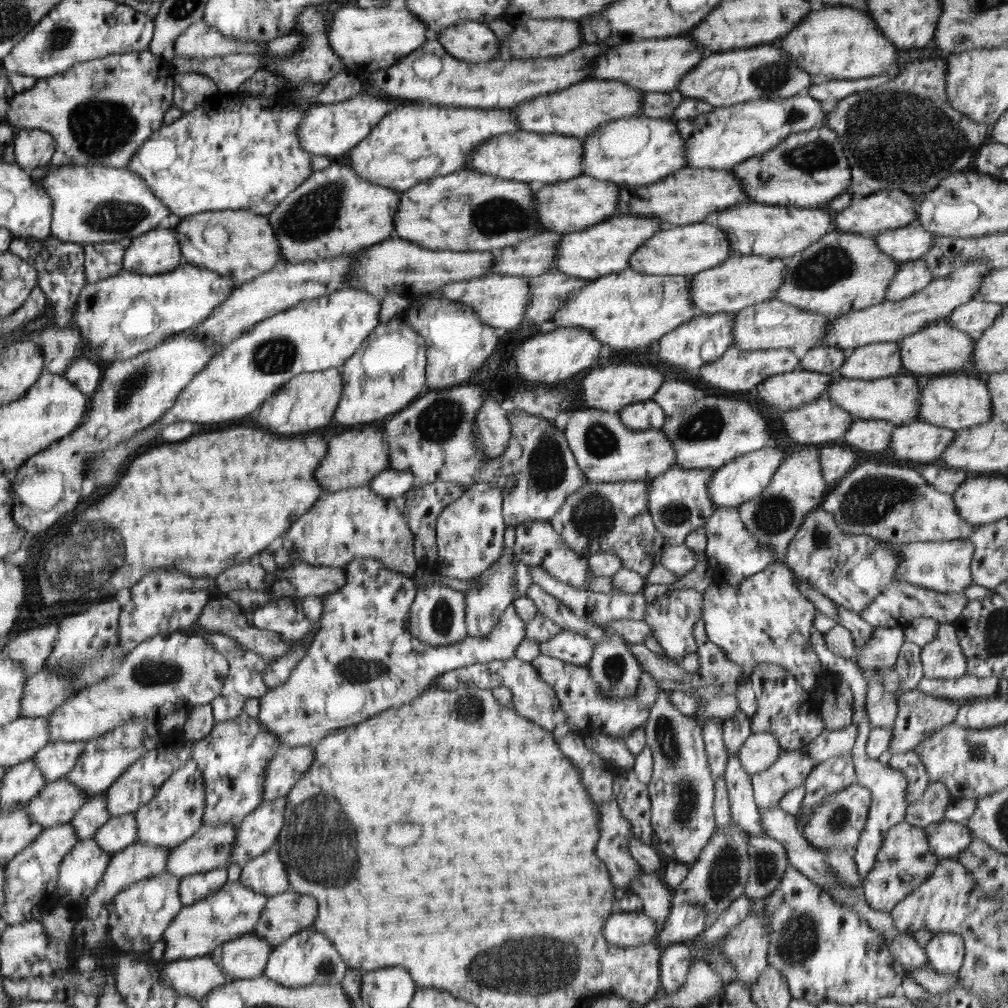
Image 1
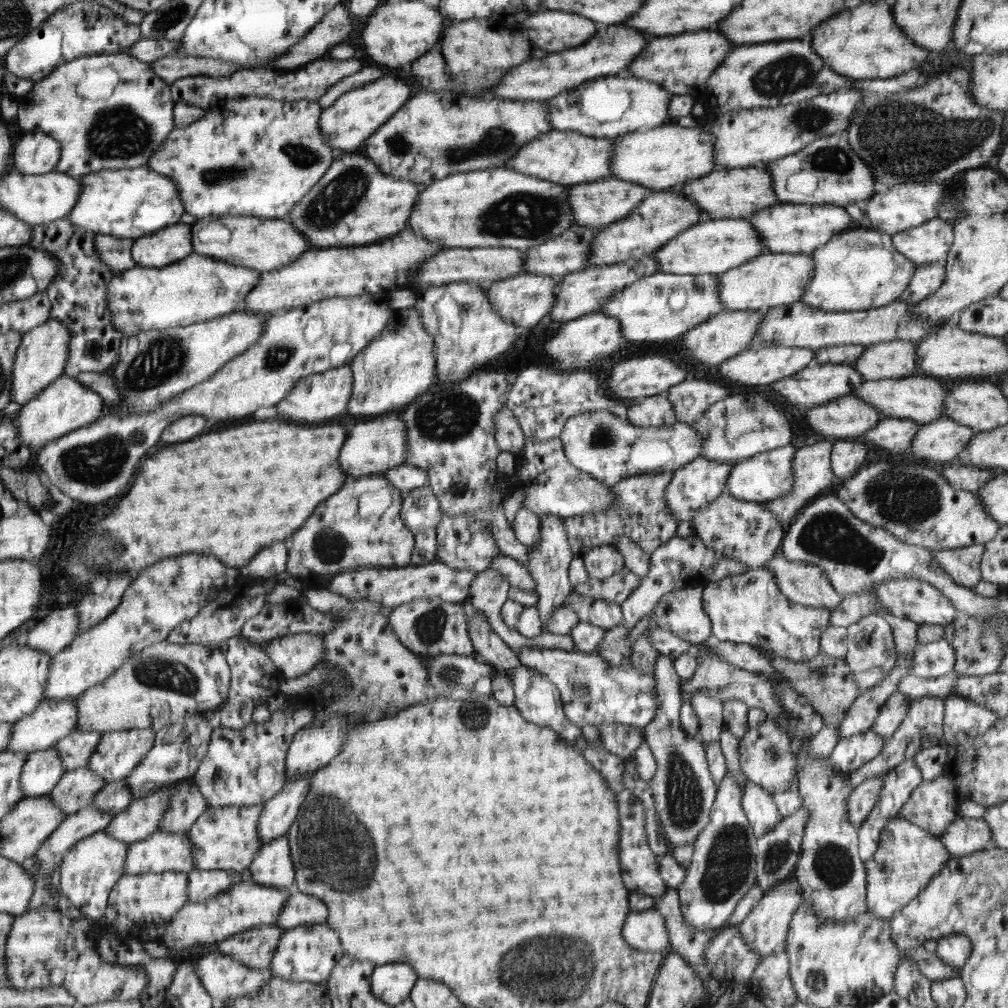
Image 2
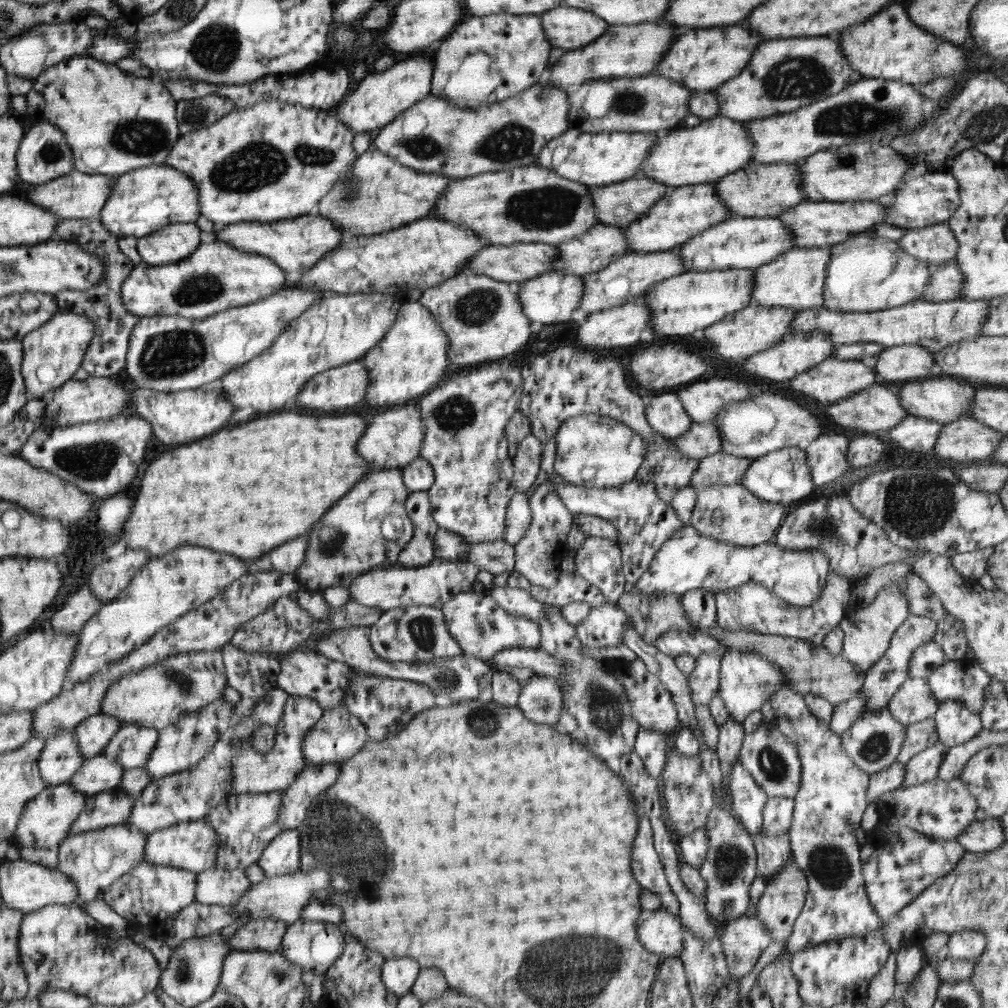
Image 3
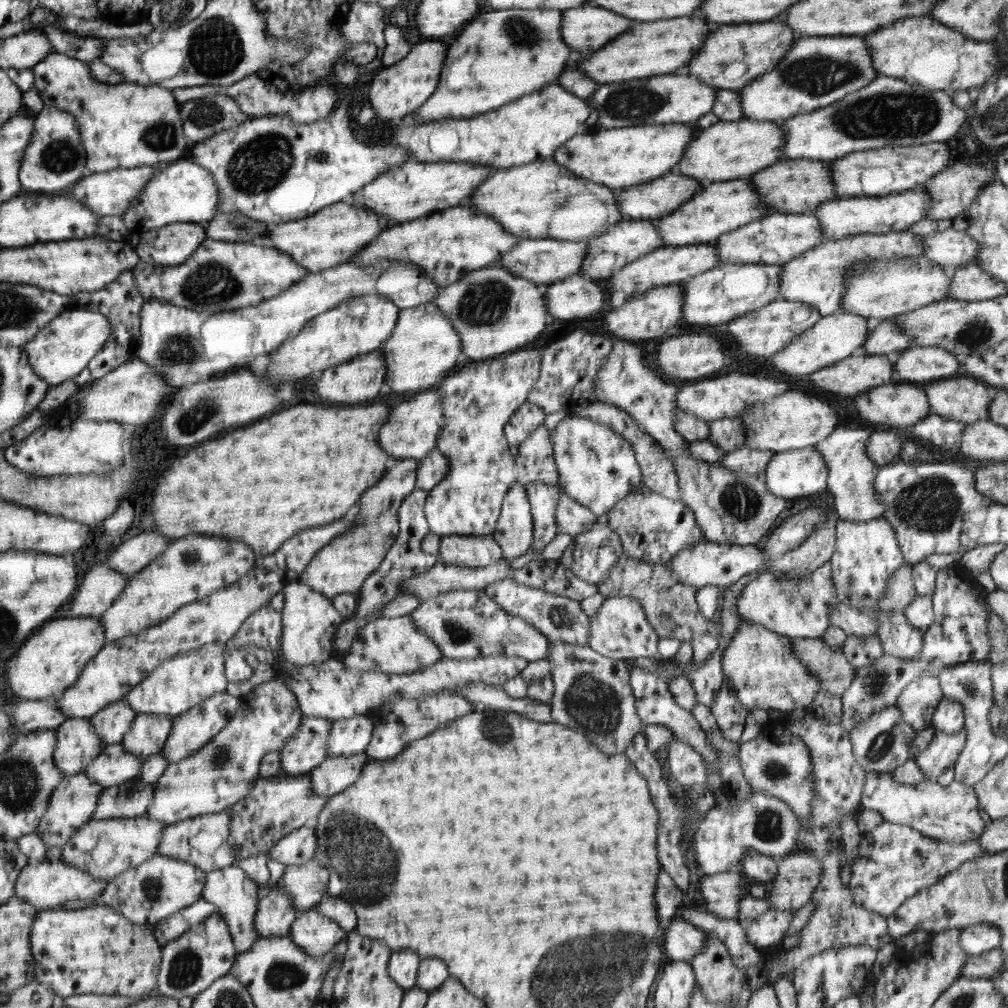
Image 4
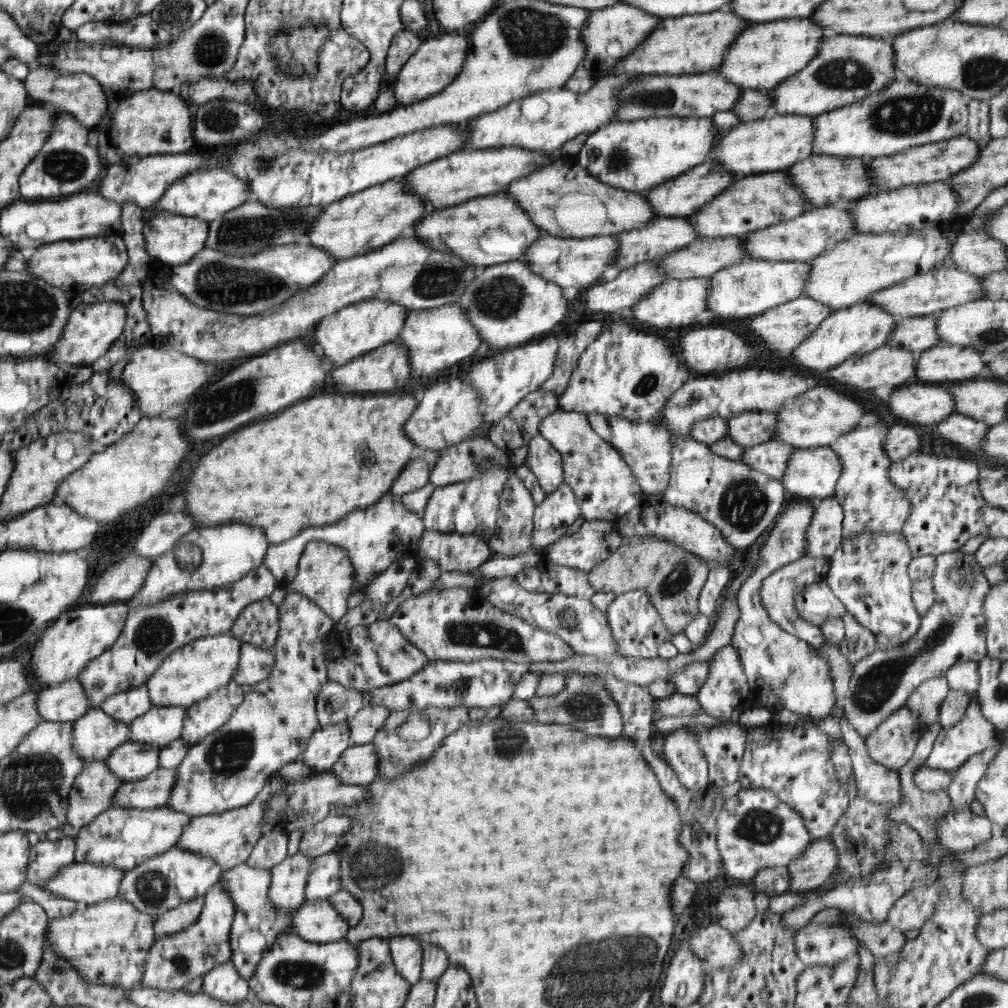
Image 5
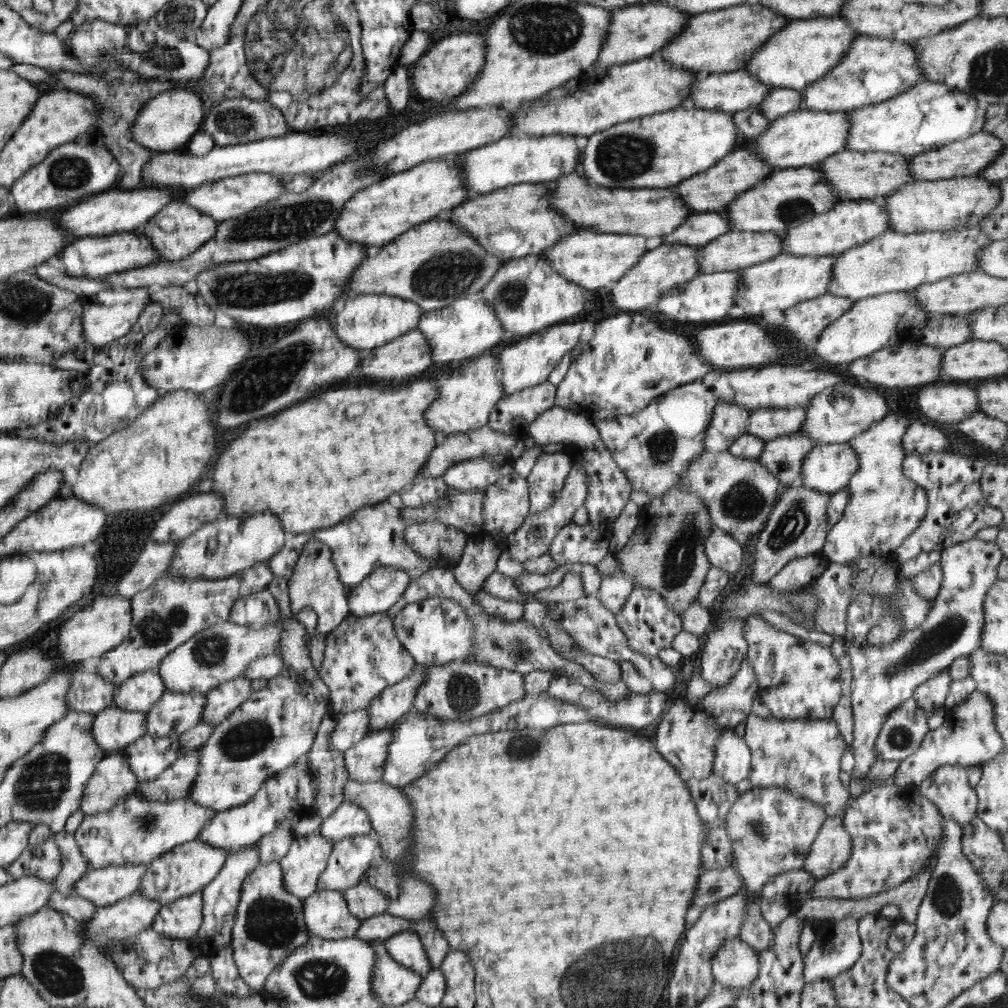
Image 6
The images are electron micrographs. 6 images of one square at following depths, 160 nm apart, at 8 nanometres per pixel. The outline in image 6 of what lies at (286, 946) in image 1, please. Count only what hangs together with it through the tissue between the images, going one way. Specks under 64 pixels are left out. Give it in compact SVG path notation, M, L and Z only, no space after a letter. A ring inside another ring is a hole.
M321 890L302 901L310 935L324 940L350 939L357 936L362 920L349 911L344 892Z

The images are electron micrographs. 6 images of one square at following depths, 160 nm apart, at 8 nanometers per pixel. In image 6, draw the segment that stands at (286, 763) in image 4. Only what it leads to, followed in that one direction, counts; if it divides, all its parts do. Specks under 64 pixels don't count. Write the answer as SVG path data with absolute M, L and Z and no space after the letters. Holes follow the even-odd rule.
M360 709L338 716L337 725L330 737L331 749L348 751L356 743L360 743L369 730L370 715L366 709Z

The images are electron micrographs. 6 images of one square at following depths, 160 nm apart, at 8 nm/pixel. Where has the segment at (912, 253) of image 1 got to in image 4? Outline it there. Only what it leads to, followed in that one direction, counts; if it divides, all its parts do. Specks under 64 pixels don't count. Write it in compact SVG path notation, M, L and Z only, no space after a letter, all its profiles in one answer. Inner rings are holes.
M954 228L923 236L924 256L945 269L955 272L969 263L977 263L978 241L967 232Z

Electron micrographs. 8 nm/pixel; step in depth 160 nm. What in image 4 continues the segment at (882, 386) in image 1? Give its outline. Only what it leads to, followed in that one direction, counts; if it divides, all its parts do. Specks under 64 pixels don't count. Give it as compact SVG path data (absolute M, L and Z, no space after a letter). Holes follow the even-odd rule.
M959 375L924 384L930 412L937 416L974 424L988 417L988 407L996 392L986 383Z

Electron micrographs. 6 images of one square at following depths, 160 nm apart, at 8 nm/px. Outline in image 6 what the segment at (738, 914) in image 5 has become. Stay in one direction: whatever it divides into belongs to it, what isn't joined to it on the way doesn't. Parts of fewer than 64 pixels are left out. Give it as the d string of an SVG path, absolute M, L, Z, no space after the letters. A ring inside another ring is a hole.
M749 902L747 916L743 918L738 938L746 942L757 954L772 945L772 941L774 941L773 928L763 917L760 905Z

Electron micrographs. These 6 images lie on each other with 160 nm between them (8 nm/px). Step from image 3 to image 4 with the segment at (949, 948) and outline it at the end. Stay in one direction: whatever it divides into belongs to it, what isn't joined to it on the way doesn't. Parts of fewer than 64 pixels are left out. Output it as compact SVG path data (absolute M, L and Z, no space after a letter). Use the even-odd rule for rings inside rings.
M978 923L962 929L960 946L969 957L998 949L1002 943L1001 930L990 923Z

